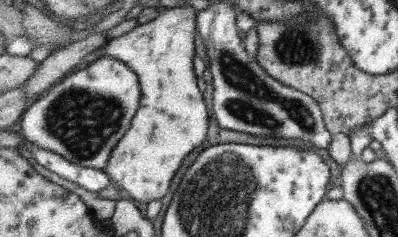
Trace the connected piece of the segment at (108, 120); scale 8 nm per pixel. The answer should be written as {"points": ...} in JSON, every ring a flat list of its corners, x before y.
{"points":[[102,57,86,69,64,77,50,92,25,110,21,137,51,149,76,165,104,170,117,143,131,130,141,106,139,75,118,59]]}

